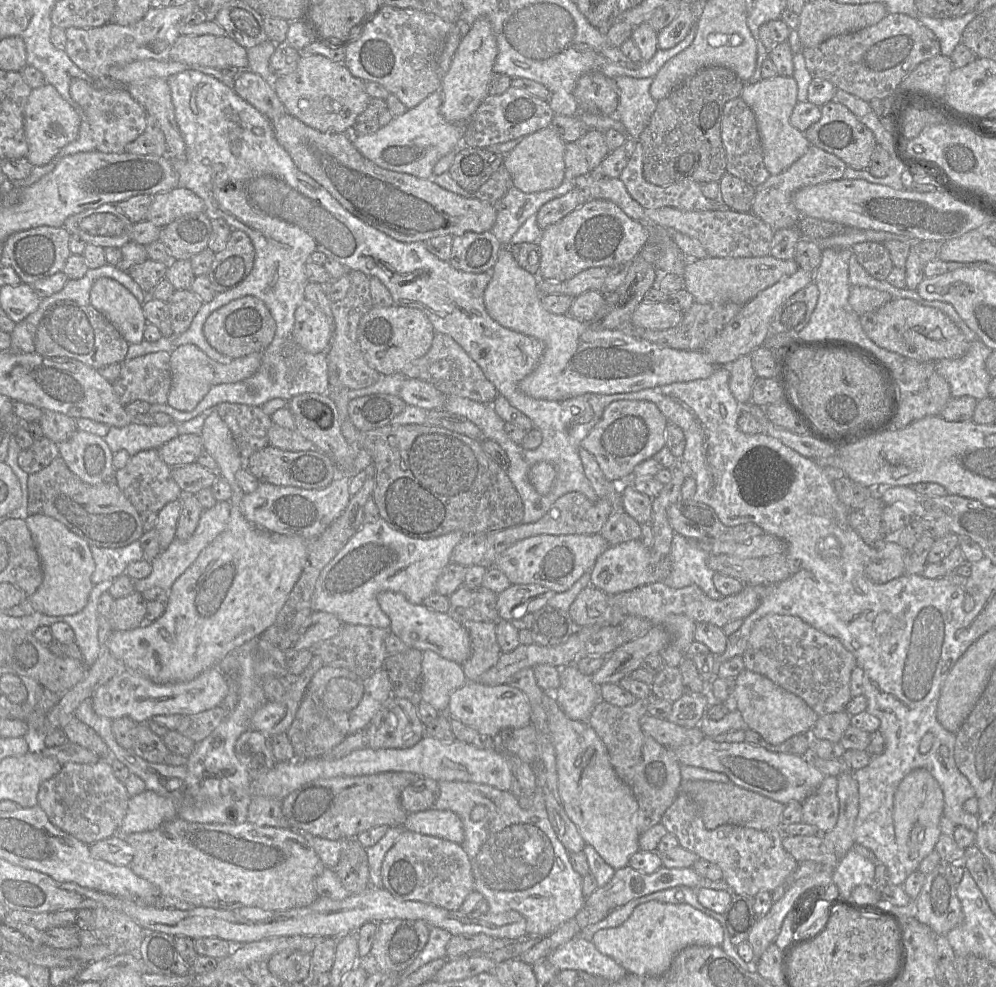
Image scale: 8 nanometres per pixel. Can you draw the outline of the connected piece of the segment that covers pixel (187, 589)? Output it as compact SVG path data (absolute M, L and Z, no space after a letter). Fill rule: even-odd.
M215 409L208 413L208 416L204 422L201 432L201 438L204 446L204 450L215 459L218 465L218 474L223 477L232 488L232 497L230 499L231 512L230 520L227 528L219 534L198 556L196 561L181 575L174 583L170 590L170 597L167 602L165 612L154 622L145 622L142 626L135 628L134 630L127 631L114 631L107 641L107 650L129 670L137 672L154 683L164 684L171 682L186 682L194 679L203 671L217 666L218 663L232 650L243 645L244 643L259 637L266 629L268 629L275 621L278 613L284 606L289 594L291 593L294 585L299 580L302 571L307 561L307 548L308 540L300 536L285 535L276 532L269 532L267 530L260 529L254 526L252 523L246 520L241 510L241 502L245 495L242 488L239 486L236 480L236 472L243 468L243 460L237 449L237 446L233 440L230 429L227 424L222 420Z

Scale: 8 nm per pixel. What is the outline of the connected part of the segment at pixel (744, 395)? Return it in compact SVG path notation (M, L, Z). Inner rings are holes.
M750 355L739 357L728 366L730 378L729 388L737 402L741 405L751 402L751 391L758 378Z

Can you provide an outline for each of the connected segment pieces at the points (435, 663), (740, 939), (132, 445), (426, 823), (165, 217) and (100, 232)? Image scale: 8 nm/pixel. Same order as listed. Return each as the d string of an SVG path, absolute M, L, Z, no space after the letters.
M432 650L423 651L421 700L439 713L447 712L451 694L464 686L462 665L447 660Z
M732 894L732 900L723 914L732 944L738 946L748 941L750 932L757 920L754 911L754 897Z
M132 422L123 427L110 427L103 438L113 454L126 450L130 456L148 449L158 449L166 442L177 437L177 424L171 422L164 426L144 425Z
M430 808L421 812L408 813L403 828L458 844L461 844L464 840L462 822L450 810Z
M176 187L154 195L147 220L162 228L190 213L204 212L204 201L187 188Z
M103 204L69 216L63 227L88 244L121 248L132 241L134 223L115 204Z

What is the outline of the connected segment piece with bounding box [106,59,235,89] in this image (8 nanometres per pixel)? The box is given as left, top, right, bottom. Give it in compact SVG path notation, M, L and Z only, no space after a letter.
M153 59L134 61L124 65L114 65L108 77L128 86L131 83L142 83L152 78L168 79L170 76L187 70L197 70L211 75L226 86L234 89L235 79L228 78L220 70L200 65L189 65L176 61L157 61Z

